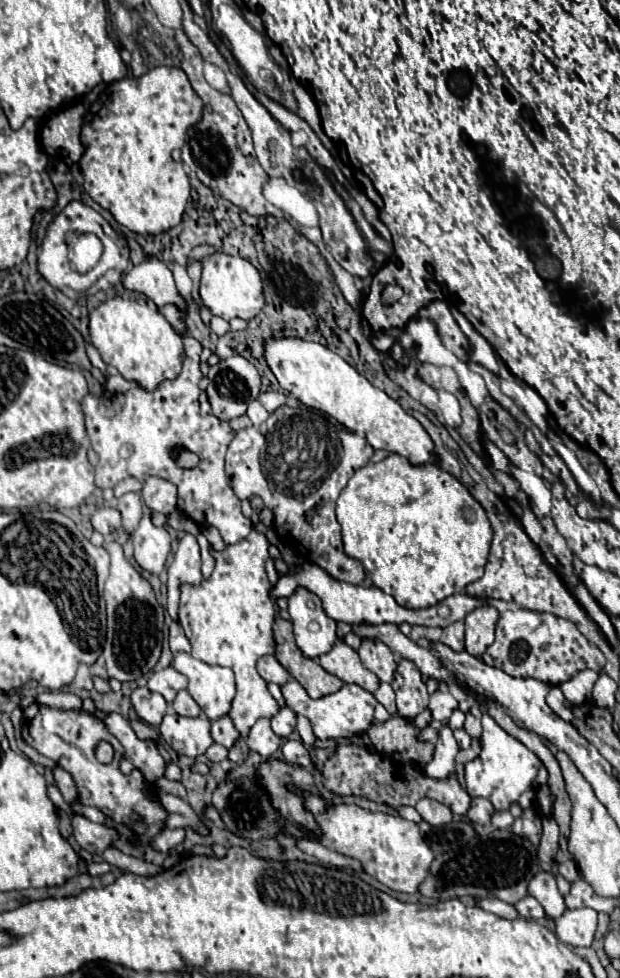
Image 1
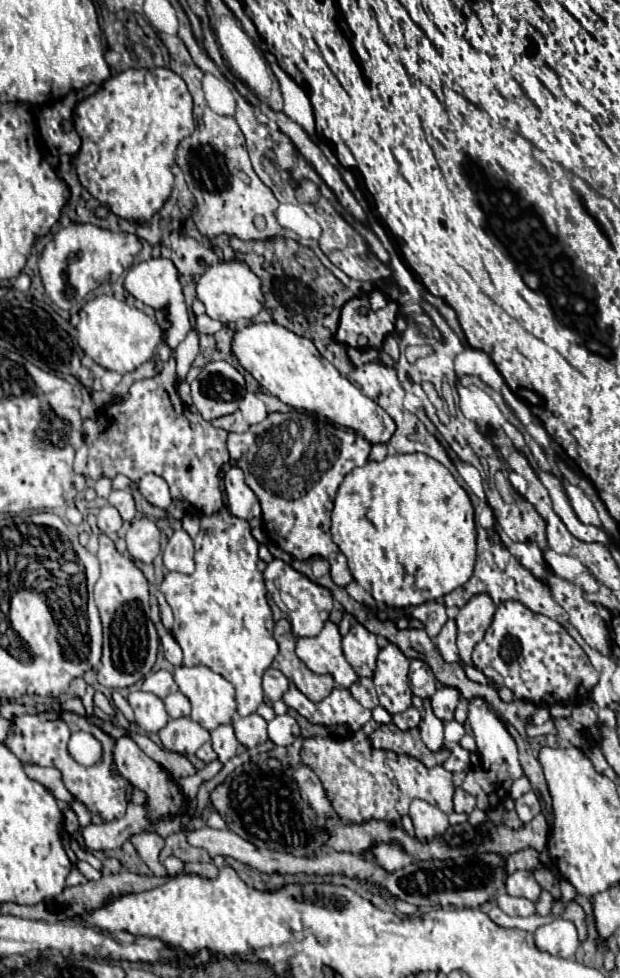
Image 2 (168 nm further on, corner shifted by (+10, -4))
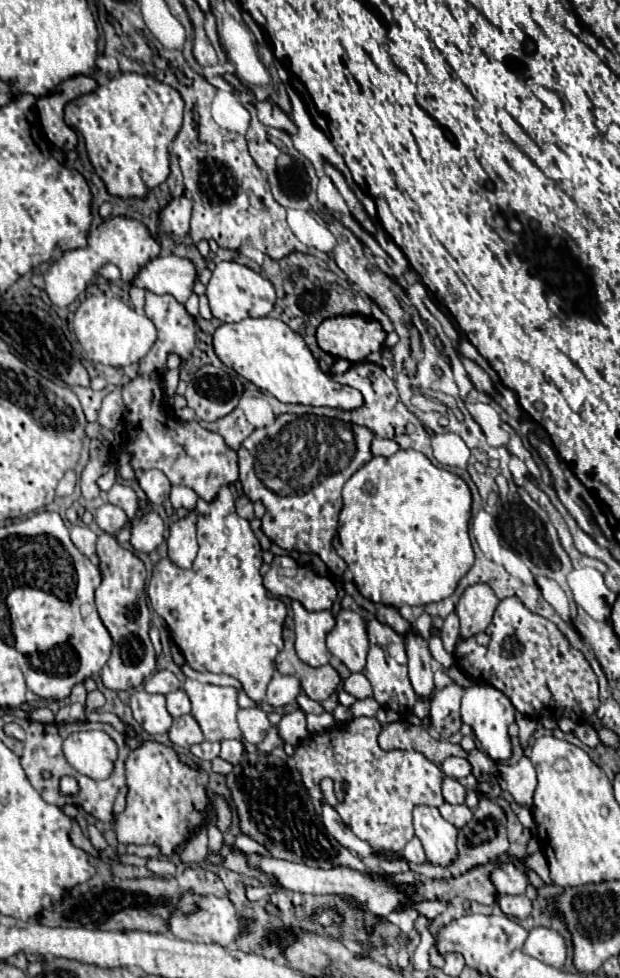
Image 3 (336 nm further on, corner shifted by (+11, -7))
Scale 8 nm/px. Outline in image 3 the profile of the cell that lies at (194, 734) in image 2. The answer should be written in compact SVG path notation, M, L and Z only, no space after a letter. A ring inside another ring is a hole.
M190 714L180 716L178 720L174 720L172 722L172 728L168 730L168 736L170 736L170 742L172 744L182 746L182 748L190 748L194 744L204 742L202 730L200 730L198 722Z

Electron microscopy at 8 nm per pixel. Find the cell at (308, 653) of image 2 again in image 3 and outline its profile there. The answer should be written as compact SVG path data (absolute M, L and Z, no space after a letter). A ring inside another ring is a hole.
M292 602L294 626L296 626L296 654L308 666L326 666L330 652L326 648L326 636L332 632L336 620L332 612L308 612L300 602Z

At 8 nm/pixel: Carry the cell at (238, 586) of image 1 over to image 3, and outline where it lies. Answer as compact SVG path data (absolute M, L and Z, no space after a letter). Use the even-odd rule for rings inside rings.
M222 486L216 500L206 504L198 500L198 556L190 570L176 568L168 558L154 566L152 580L148 582L148 598L168 626L174 628L172 638L180 652L184 654L188 666L198 672L228 674L240 680L242 690L254 702L262 702L266 696L266 686L274 674L274 658L282 648L282 624L286 618L286 606L278 598L270 598L262 584L262 548L254 536L250 522L240 518L234 510L234 496L228 486Z

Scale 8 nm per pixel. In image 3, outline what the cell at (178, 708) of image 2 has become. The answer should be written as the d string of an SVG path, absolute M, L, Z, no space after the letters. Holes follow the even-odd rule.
M182 688L176 692L170 692L166 696L166 708L172 718L180 718L184 714L190 714L190 700L188 700L186 692Z

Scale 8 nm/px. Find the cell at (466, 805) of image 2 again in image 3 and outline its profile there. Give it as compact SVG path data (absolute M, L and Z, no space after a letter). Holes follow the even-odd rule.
M444 778L442 794L448 804L464 804L466 802L466 788L454 778Z

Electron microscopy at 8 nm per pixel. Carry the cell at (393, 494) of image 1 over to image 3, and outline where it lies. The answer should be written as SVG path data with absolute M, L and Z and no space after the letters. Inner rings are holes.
M398 450L388 458L374 456L344 484L342 500L344 506L332 544L352 570L354 584L364 598L394 608L404 604L426 606L452 596L460 578L472 568L474 550L468 536L470 490L460 476L434 466L422 452Z

